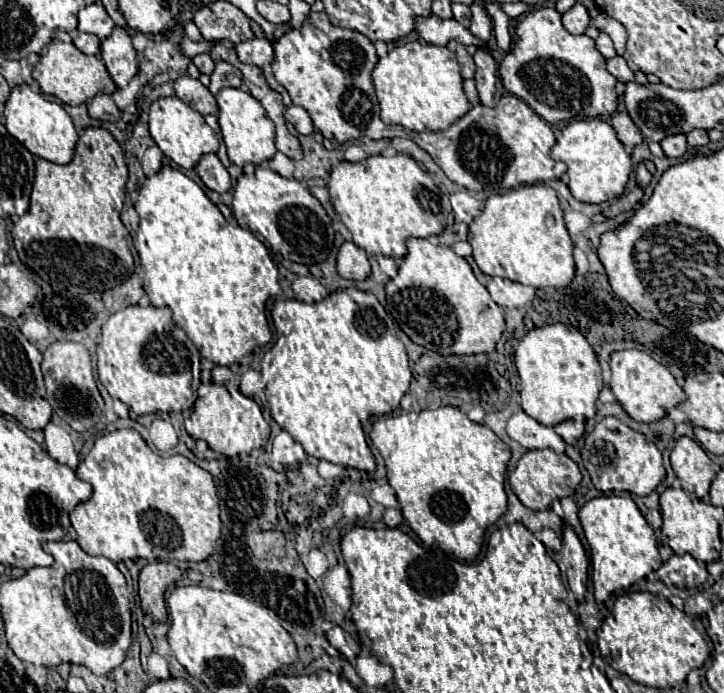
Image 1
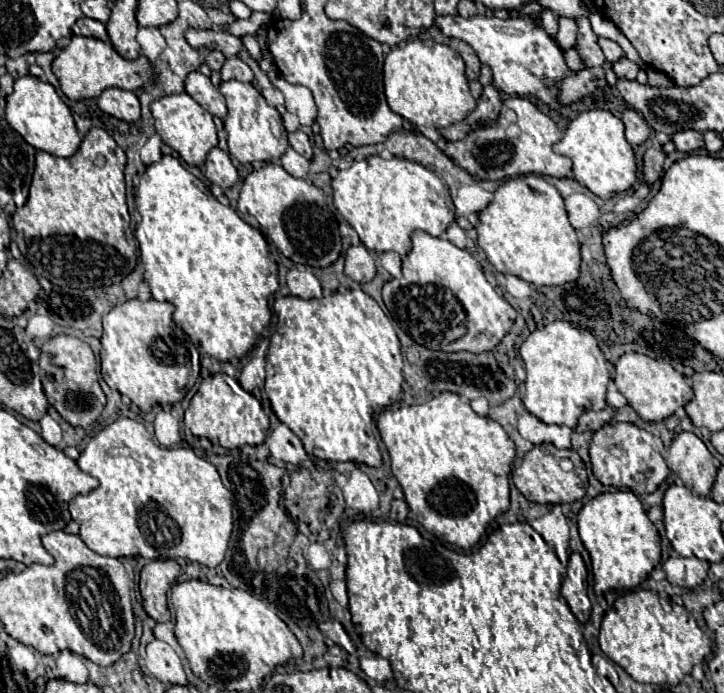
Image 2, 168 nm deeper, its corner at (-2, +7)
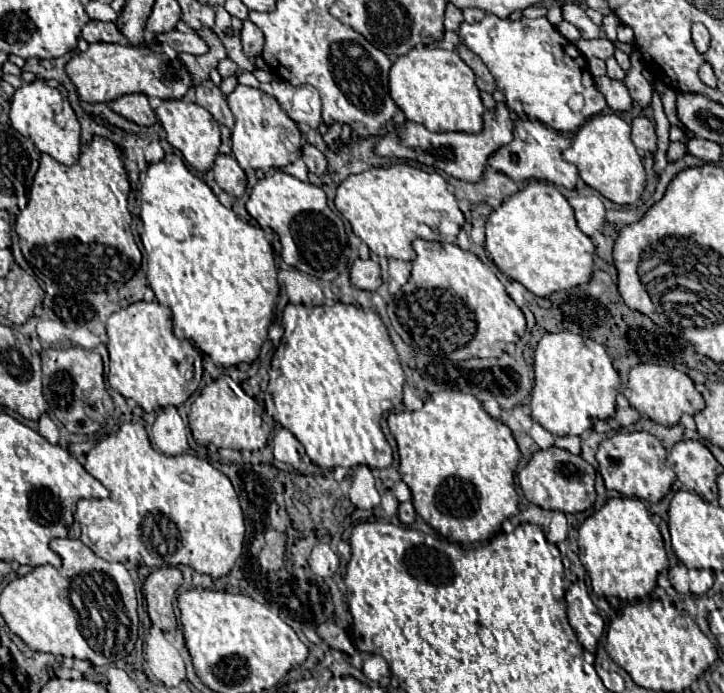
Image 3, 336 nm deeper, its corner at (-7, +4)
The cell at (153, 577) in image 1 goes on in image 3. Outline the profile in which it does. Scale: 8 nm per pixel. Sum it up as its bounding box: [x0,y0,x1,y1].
[143,567,183,631]

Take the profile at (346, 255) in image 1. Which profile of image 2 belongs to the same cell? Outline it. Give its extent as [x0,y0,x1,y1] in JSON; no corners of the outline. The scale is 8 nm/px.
[344,244,376,284]

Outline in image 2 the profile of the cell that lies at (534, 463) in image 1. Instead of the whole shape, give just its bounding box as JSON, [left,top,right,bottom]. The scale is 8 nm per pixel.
[512,444,588,504]

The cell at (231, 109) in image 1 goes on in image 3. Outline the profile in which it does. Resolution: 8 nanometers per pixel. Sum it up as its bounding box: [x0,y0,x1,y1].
[227,85,301,169]

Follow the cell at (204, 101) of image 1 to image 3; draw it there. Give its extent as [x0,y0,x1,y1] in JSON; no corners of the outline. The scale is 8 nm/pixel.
[195,79,233,129]

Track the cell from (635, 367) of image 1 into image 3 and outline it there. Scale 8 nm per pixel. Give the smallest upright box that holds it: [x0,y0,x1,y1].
[623,363,705,427]

